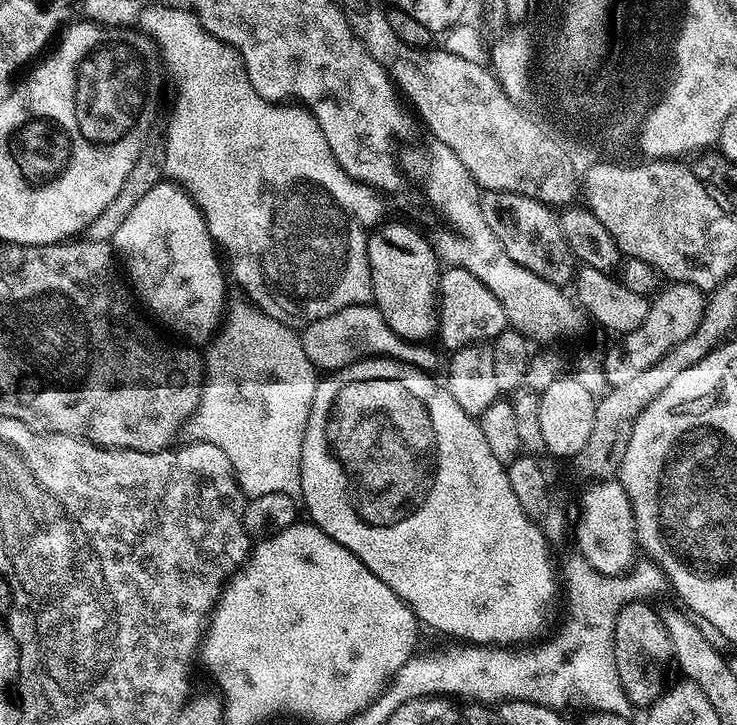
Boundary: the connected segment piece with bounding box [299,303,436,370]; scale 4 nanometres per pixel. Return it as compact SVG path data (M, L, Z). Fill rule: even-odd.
M371 303L358 306L346 306L346 310L338 310L326 318L318 318L318 322L305 324L299 333L302 350L306 350L306 358L318 370L335 370L345 368L356 360L366 360L374 356L383 356L389 360L400 360L403 364L411 364L421 370L432 370L436 364L436 356L422 342L404 340L390 326L386 326L386 318Z

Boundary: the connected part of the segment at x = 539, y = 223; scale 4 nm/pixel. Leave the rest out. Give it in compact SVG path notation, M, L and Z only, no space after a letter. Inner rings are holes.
M484 192L480 209L486 226L494 230L494 238L502 242L502 250L506 250L518 266L526 266L526 270L538 274L538 278L546 278L551 284L568 286L573 283L578 261L567 244L557 213L552 213L555 211L549 205L513 192Z

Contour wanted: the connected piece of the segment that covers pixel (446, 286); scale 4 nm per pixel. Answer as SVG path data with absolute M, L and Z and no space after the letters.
M448 266L441 271L438 311L438 340L448 350L491 342L509 327L506 310L502 310L502 302L498 302L498 298L494 298L494 294L490 294L490 290L486 290L486 286L482 286L482 282L474 278L474 274L461 268Z

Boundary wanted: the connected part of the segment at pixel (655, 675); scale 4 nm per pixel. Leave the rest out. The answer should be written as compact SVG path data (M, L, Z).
M636 601L627 604L618 614L618 622L614 626L614 662L616 673L622 682L622 690L626 690L628 700L633 706L650 706L666 691L664 675L668 667L673 667L672 643L670 634L662 622L660 612L652 609L648 602Z

